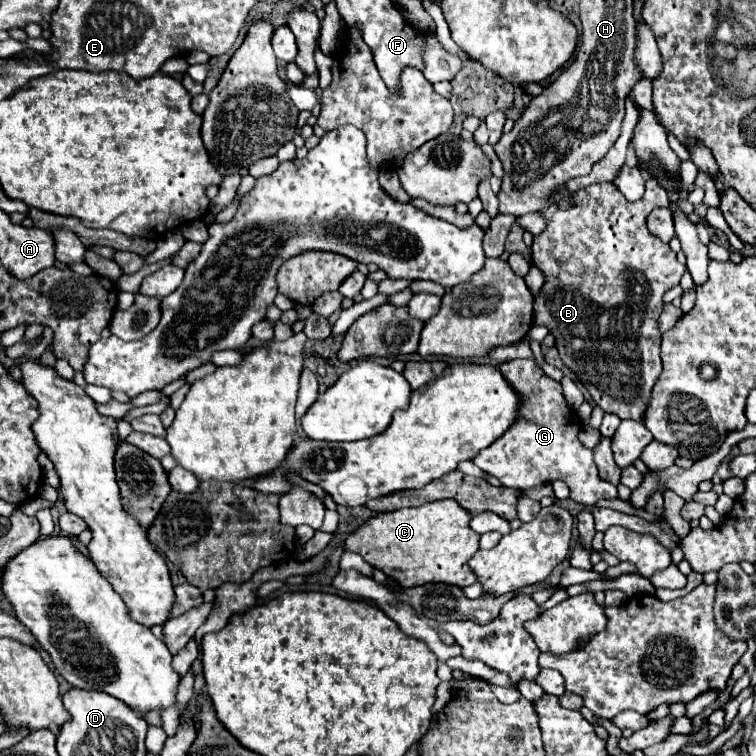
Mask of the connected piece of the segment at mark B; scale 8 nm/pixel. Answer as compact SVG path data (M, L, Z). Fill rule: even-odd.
M650 175L650 179L646 181L646 193L640 201L626 201L624 195L612 185L612 183L594 183L588 185L576 193L570 193L566 189L566 185L560 185L560 189L556 189L556 193L552 193L552 197L548 199L548 209L542 209L542 217L546 219L546 229L534 237L532 243L532 259L534 263L540 267L540 271L544 273L546 283L542 285L540 293L534 297L534 325L544 325L550 329L550 333L556 339L556 347L560 351L560 359L564 361L564 365L582 381L582 385L588 389L588 393L592 395L594 403L604 409L606 413L614 413L620 419L634 419L634 421L644 421L644 409L648 409L648 401L652 397L652 385L658 381L660 373L662 373L662 361L660 361L660 329L658 329L658 317L662 313L662 295L680 283L680 277L686 271L686 265L678 263L676 253L670 249L668 243L662 243L658 237L654 237L648 229L646 229L646 217L650 215L652 209L656 207L670 207L670 193L660 185L660 179L656 175ZM558 201L568 201L568 207L560 207Z

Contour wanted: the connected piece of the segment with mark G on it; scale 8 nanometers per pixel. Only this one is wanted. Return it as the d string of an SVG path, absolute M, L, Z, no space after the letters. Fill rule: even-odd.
M534 359L506 361L500 365L500 371L524 401L522 419L518 421L520 425L512 425L512 429L508 429L500 441L482 449L474 457L474 463L482 471L494 475L504 487L524 491L540 483L562 479L570 487L570 499L586 507L594 507L600 499L616 499L616 485L600 479L592 451L584 449L584 445L578 441L582 421L568 409L560 383L548 377Z

